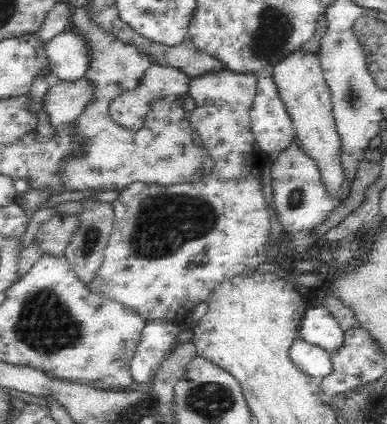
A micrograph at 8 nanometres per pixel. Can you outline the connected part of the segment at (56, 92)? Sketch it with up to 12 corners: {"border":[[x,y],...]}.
{"border":[[86,76],[58,80],[45,94],[53,127],[75,121],[93,102]]}

